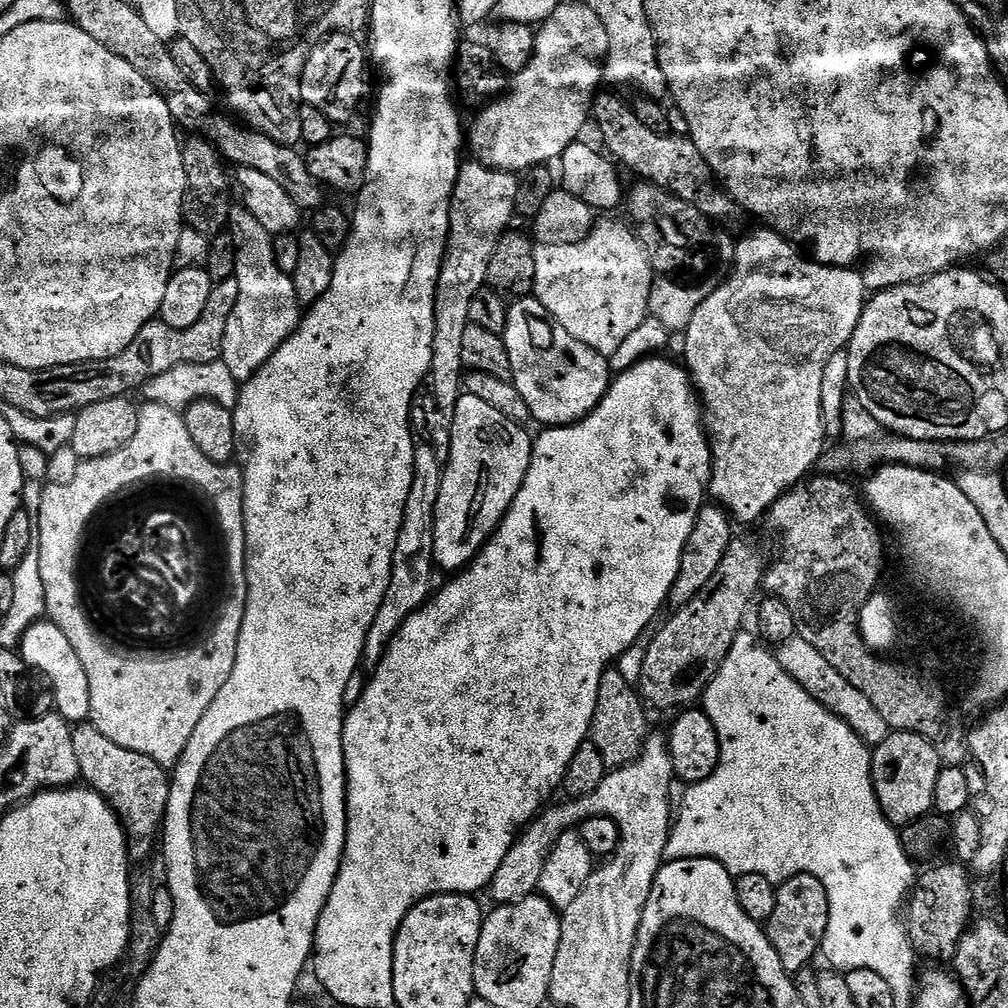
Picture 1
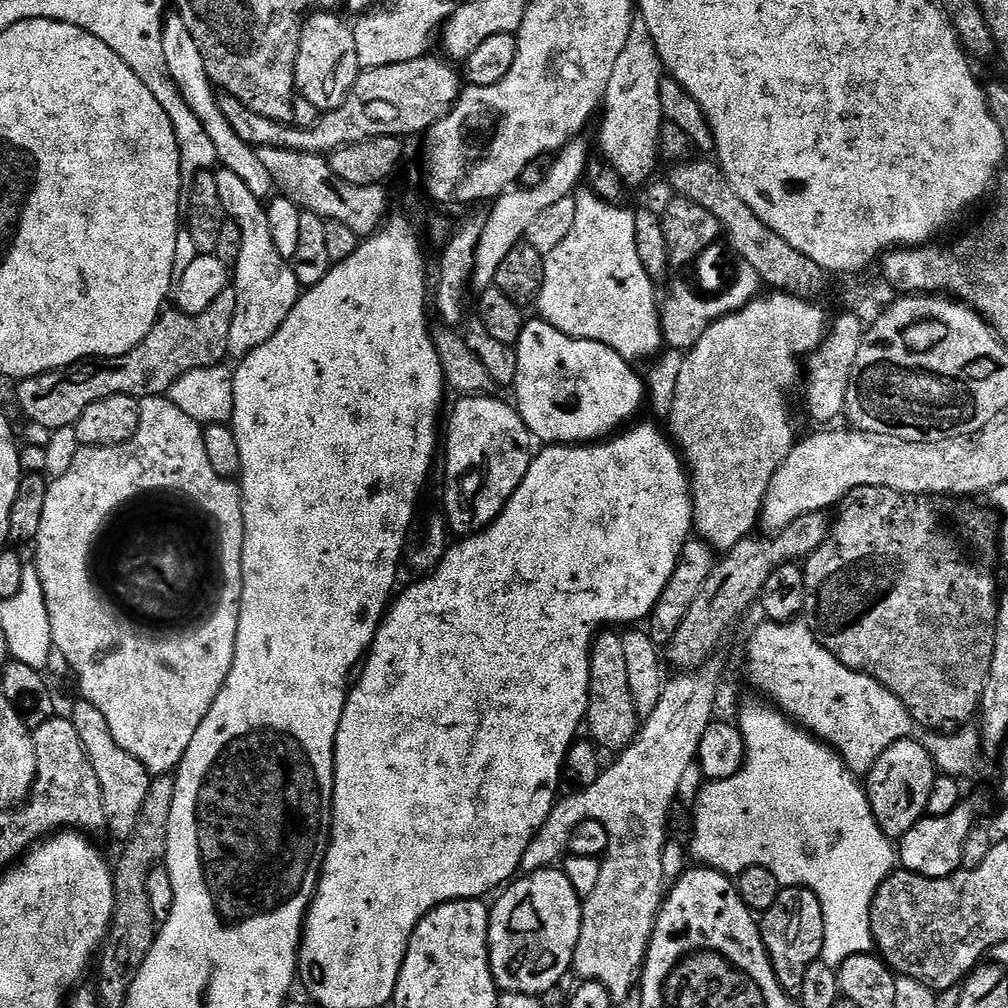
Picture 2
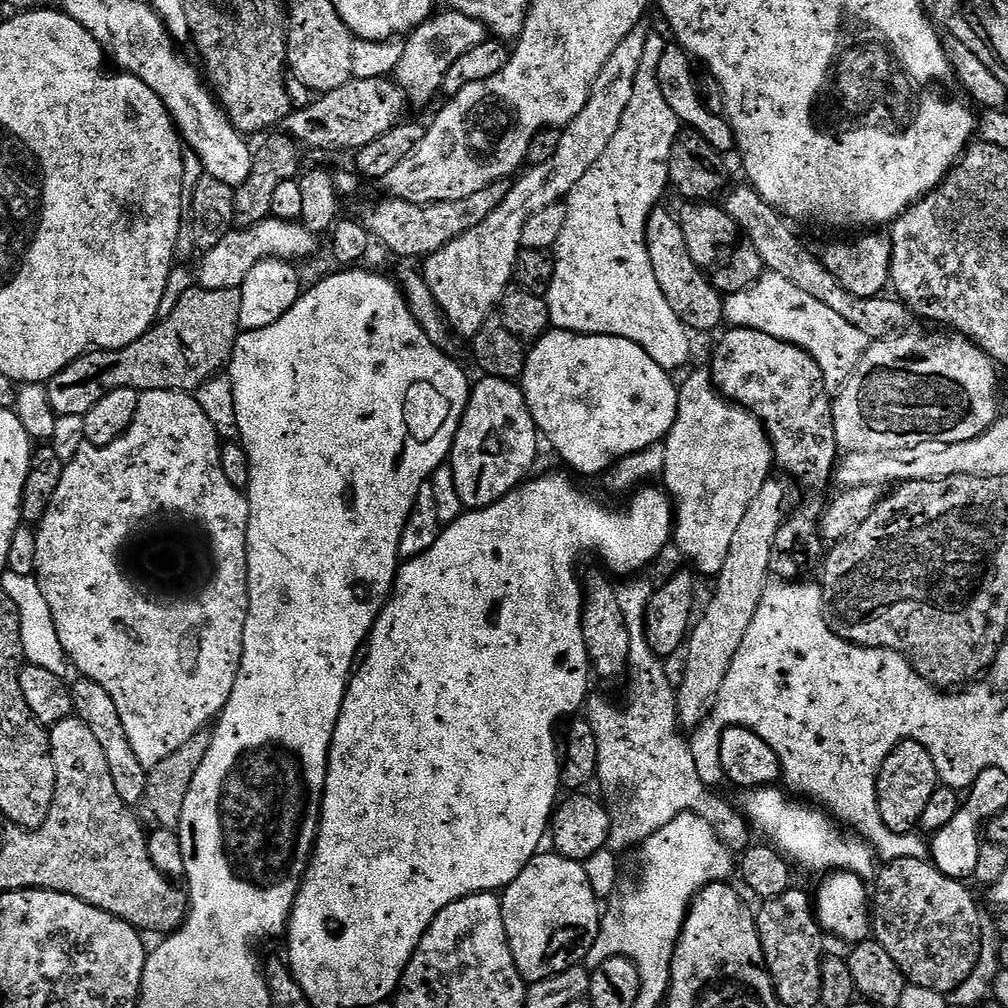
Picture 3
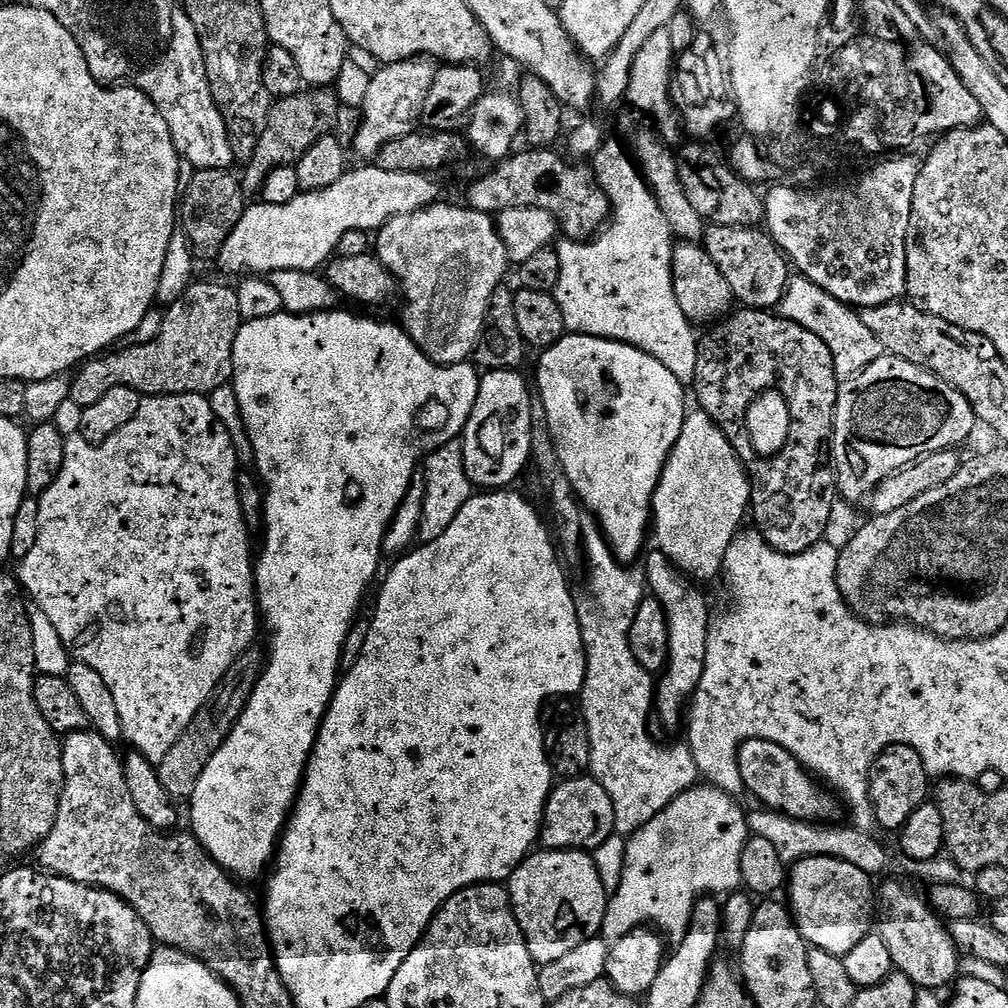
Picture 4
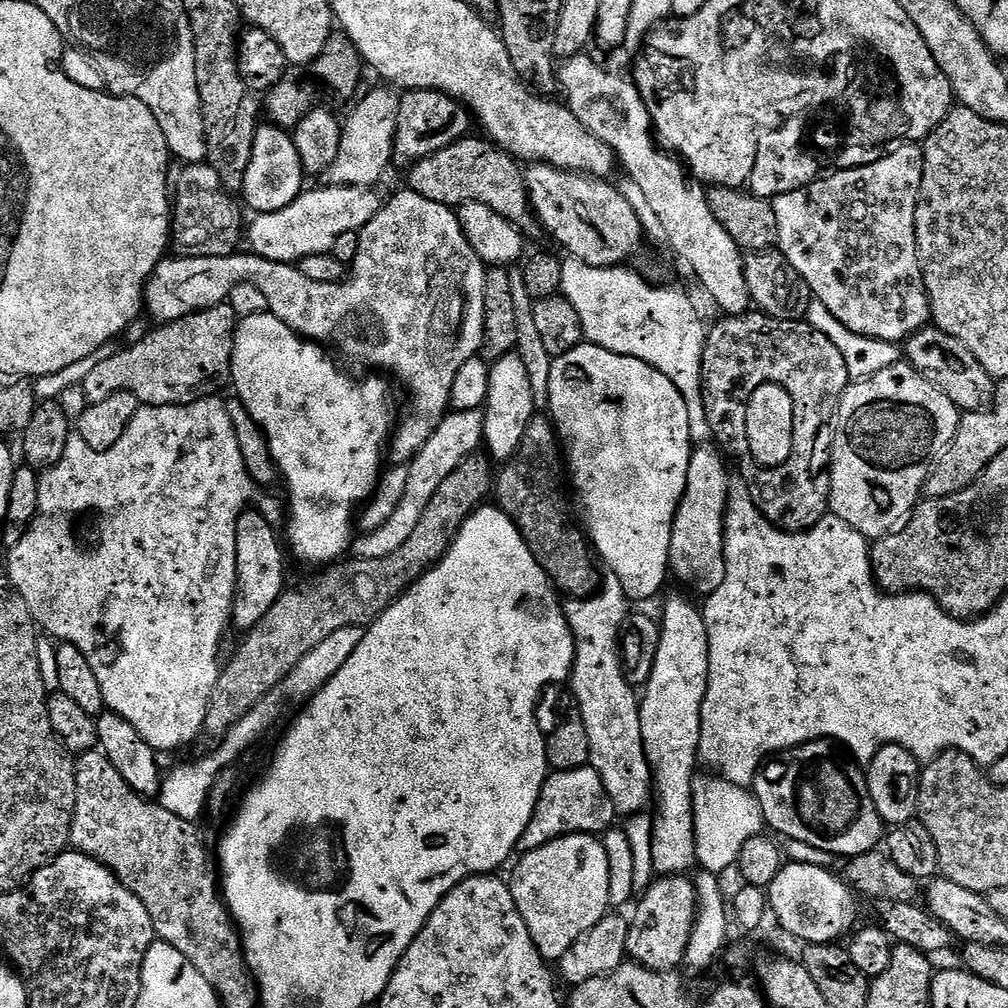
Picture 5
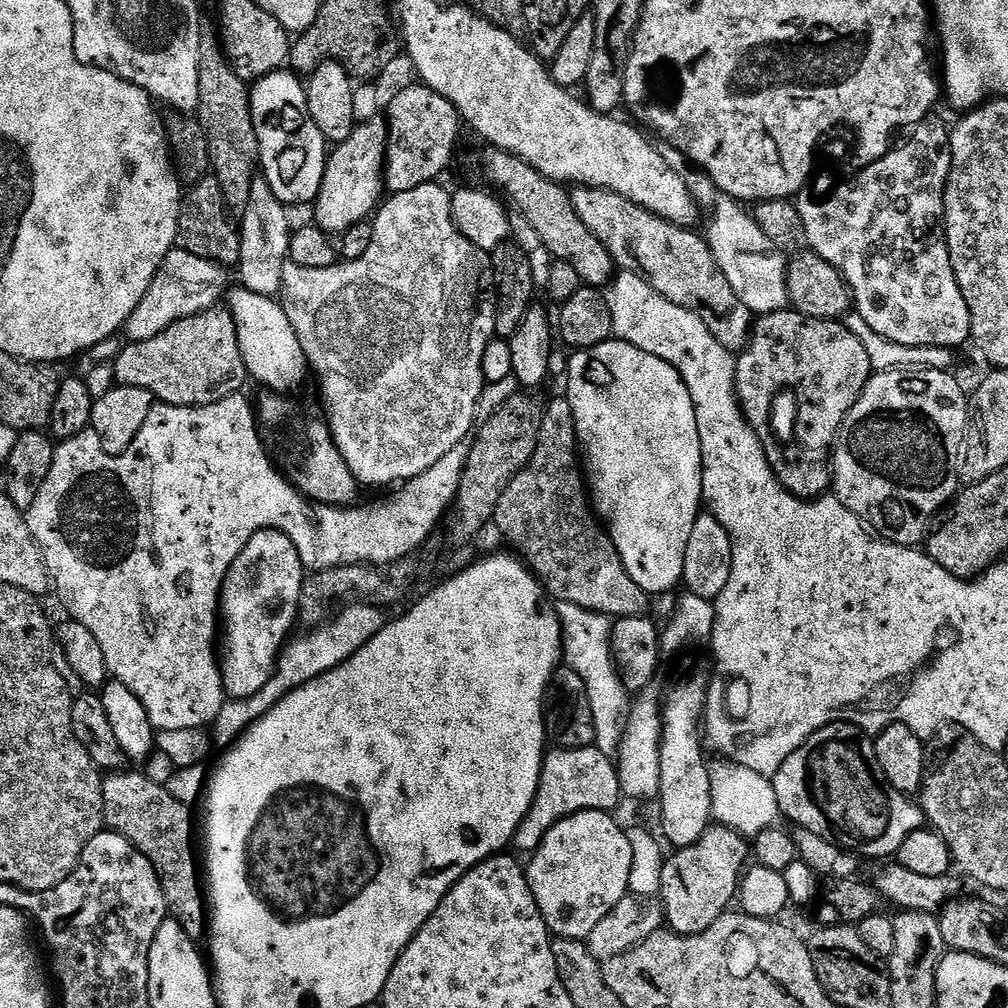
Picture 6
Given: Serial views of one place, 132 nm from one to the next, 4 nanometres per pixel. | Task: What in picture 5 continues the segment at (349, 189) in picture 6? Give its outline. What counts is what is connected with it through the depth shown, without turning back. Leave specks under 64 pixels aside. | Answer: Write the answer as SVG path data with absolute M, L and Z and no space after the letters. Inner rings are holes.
M391 87L372 88L365 91L360 102L353 106L348 120L343 121L344 137L338 152L338 158L328 169L326 176L333 185L354 184L359 188L379 185L383 178L388 163L394 160L394 141L400 122L400 102L402 99L399 91Z

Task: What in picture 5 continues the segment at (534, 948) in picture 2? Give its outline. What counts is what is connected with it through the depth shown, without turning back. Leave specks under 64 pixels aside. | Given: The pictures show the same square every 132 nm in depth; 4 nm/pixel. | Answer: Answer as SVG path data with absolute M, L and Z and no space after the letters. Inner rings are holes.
M575 832L519 858L510 879L516 905L541 956L548 962L560 962L582 935L609 915L610 858L606 858L603 839Z

